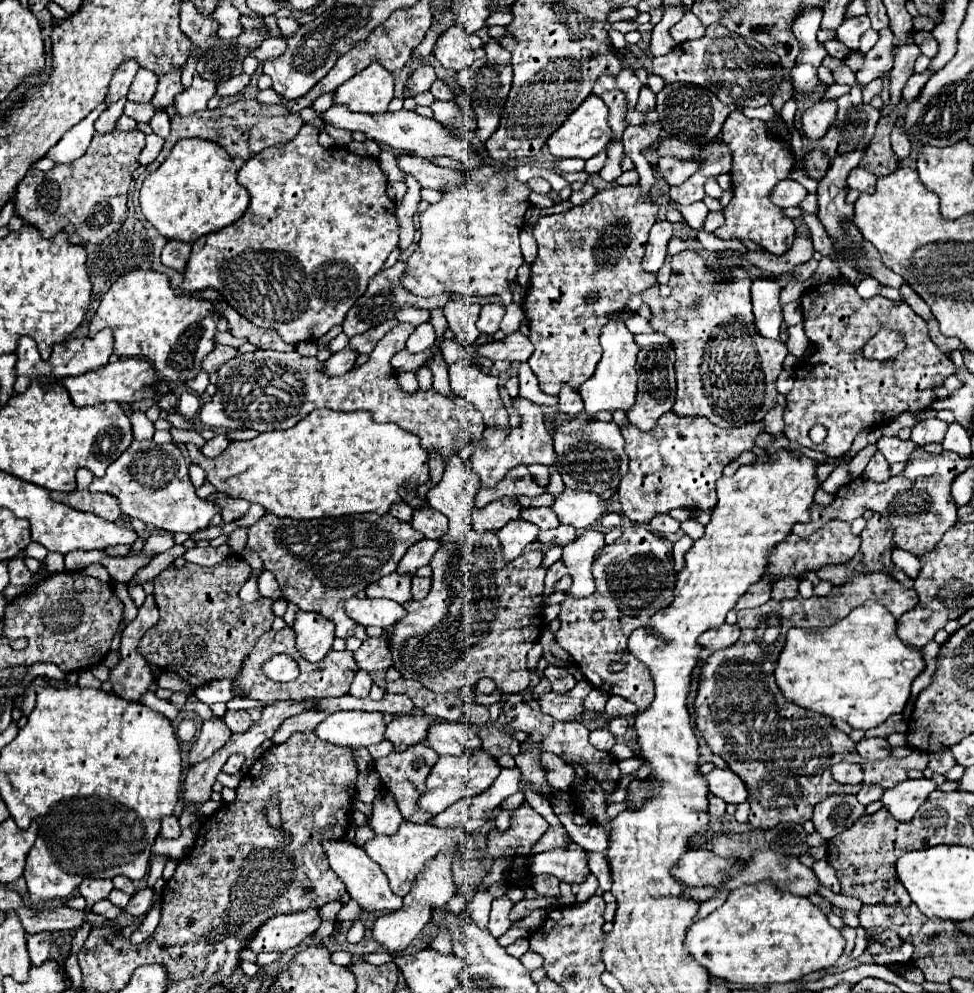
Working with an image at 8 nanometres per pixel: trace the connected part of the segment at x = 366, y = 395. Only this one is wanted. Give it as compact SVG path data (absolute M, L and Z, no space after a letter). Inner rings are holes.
M254 351L246 355L238 355L224 363L218 369L218 383L216 383L216 395L202 405L200 409L200 421L216 427L216 429L254 429L258 433L264 431L276 431L276 429L288 429L294 427L300 419L304 419L308 413L314 409L332 409L332 411L358 411L366 409L374 413L374 419L380 423L394 421L402 429L414 433L420 437L422 447L428 453L438 453L444 463L448 463L448 457L454 451L460 451L466 447L470 441L482 439L484 423L482 415L466 401L460 397L444 397L438 391L416 391L416 393L404 393L398 379L396 371L390 367L390 363L380 363L376 359L376 353L358 369L352 369L340 377L328 377L322 371L322 361L316 357L302 357L300 353L276 353L276 351Z

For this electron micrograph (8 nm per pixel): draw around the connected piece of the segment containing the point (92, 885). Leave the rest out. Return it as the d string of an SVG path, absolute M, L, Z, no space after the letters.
M84 879L84 883L80 883L80 895L86 899L85 910L91 911L96 901L108 899L112 889L114 889L112 879Z

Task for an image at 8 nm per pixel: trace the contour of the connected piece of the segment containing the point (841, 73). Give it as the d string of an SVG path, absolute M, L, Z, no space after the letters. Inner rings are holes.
M838 67L832 71L832 74L837 84L847 84L851 87L857 85L856 75L849 67Z

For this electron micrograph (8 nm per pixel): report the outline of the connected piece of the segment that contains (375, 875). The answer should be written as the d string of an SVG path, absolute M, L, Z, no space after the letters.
M324 839L322 847L324 847L326 855L328 855L328 861L330 861L332 871L344 881L346 891L350 893L350 897L354 897L364 911L384 911L384 909L386 909L386 911L396 911L396 909L400 907L402 897L398 897L398 895L392 893L384 871L380 869L378 863L374 863L374 861L366 855L364 849L356 847L356 845L350 843L350 841L344 841L344 839L338 839L338 841L334 841L334 839Z

